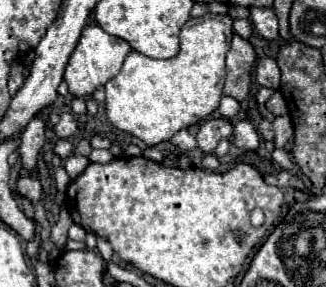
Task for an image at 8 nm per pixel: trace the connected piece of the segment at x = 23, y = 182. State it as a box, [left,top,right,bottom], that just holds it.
[17,175,41,203]

